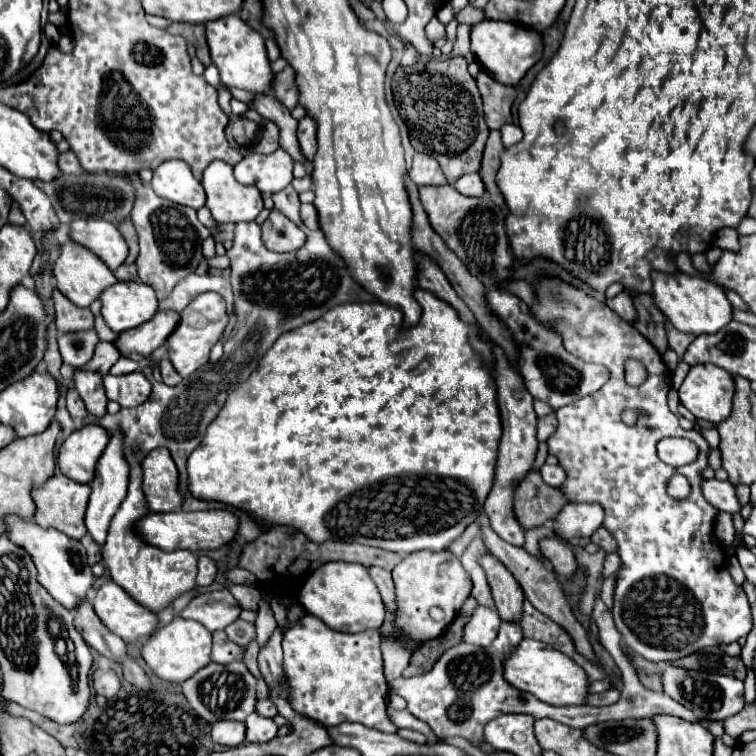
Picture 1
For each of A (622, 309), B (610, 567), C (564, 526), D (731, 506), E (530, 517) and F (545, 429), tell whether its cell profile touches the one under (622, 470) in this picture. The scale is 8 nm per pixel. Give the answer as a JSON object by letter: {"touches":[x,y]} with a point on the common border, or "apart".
{"A":{"touches":[617,314]},"B":{"touches":[620,560]},"C":{"touches":[593,502]},"D":{"touches":[705,498]},"E":{"touches":[565,494]},"F":{"touches":[555,426]}}

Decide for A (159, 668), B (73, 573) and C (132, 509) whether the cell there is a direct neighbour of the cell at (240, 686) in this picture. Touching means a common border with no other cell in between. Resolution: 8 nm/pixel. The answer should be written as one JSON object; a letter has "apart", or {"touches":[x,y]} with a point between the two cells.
{"A":{"touches":[195,672]},"B":"apart","C":"apart"}

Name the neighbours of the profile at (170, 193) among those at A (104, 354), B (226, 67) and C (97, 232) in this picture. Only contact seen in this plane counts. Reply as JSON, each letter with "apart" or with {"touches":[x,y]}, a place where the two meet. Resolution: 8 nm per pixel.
{"A":"apart","B":"apart","C":"apart"}

